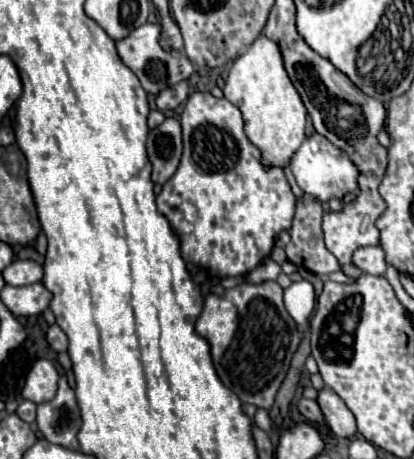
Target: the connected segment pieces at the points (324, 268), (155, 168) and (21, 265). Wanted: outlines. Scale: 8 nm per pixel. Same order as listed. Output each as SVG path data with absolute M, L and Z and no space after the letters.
M304 193L296 199L296 213L290 227L292 241L286 245L286 255L294 265L302 265L316 275L326 277L328 273L340 271L340 263L324 247L324 233L320 225L322 211L322 203L318 203L312 195Z
M164 121L150 129L146 141L148 159L152 163L152 181L166 183L178 169L182 157L182 129L178 121Z
M14 259L14 263L10 263L10 267L6 267L6 271L2 271L2 277L6 281L6 285L30 285L30 283L38 283L42 281L42 267L36 261L20 261Z

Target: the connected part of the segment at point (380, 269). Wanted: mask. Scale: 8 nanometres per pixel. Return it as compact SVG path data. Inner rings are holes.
M362 247L362 249L356 249L354 255L352 255L352 263L368 273L368 275L378 275L378 277L384 277L386 273L386 261L384 261L384 251L382 247Z

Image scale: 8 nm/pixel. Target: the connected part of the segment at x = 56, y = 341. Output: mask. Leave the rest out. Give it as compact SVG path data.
M52 325L52 327L48 329L48 335L46 335L46 337L48 337L50 347L52 347L56 353L68 349L68 337L64 335L64 331L62 331L58 325Z

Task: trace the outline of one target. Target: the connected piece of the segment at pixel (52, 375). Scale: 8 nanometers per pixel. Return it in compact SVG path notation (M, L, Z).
M38 359L26 375L22 397L32 403L44 403L54 399L58 387L58 371L48 359Z

